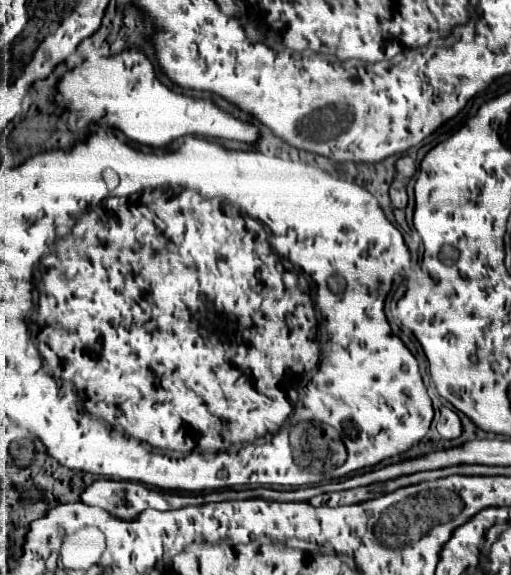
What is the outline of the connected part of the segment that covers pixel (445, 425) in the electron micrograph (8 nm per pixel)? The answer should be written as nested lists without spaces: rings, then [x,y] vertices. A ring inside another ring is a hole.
[[[441,407],[441,417],[437,423],[437,431],[443,439],[457,439],[463,433],[459,415],[455,411],[451,411],[449,407]]]

